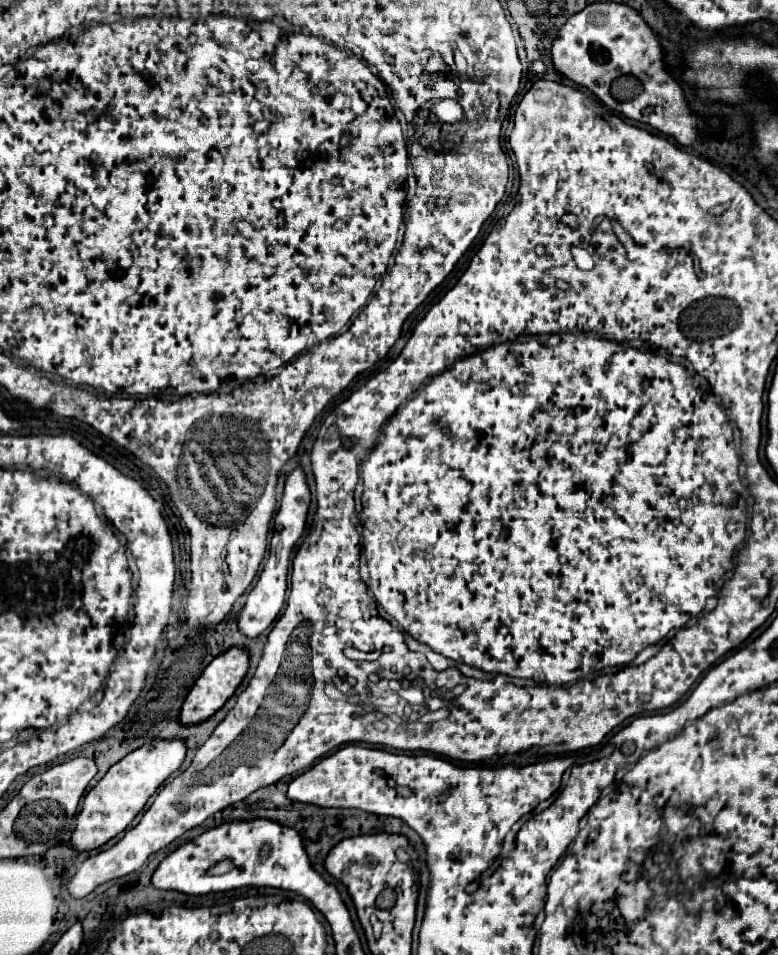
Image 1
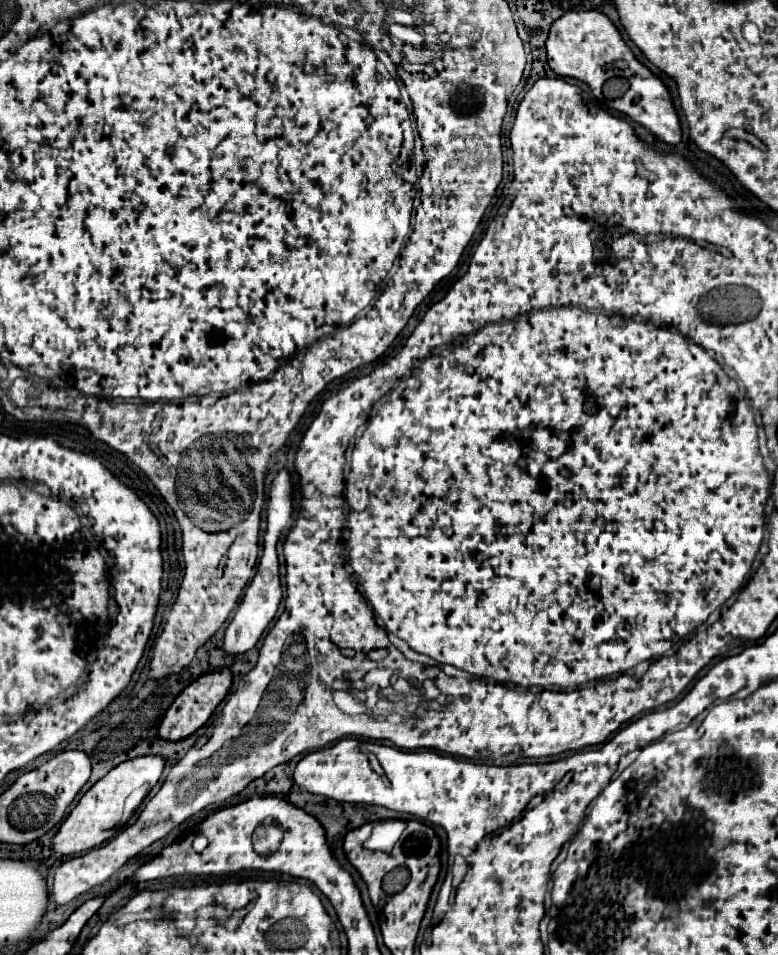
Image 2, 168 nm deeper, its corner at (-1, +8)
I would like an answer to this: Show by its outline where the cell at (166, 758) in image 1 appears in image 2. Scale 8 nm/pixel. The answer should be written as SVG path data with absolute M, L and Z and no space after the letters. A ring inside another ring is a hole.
M156 755L136 757L136 759L116 765L106 777L102 777L90 791L86 791L82 795L78 805L70 811L70 815L60 825L50 847L60 855L78 855L78 853L90 851L90 849L102 845L104 841L112 839L124 823L122 815L124 815L126 797L140 787L146 787L146 793L148 793L158 783L162 769L164 769L164 759L156 757Z

